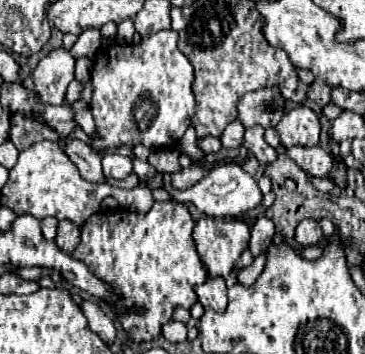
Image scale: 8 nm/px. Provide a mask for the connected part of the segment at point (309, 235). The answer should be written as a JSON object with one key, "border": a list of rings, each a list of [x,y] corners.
{"border":[[[302,219],[300,225],[296,227],[296,241],[300,245],[304,245],[304,247],[316,245],[322,239],[324,239],[324,233],[322,233],[322,229],[320,229],[316,219]]]}

